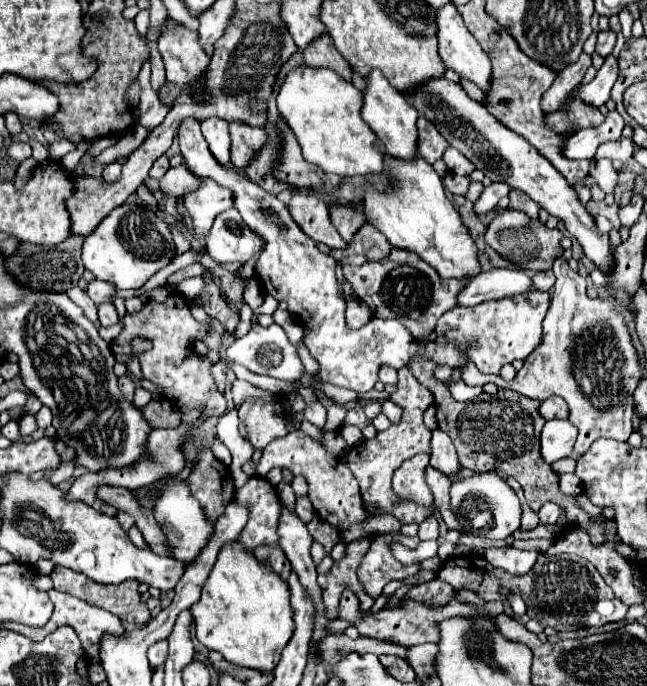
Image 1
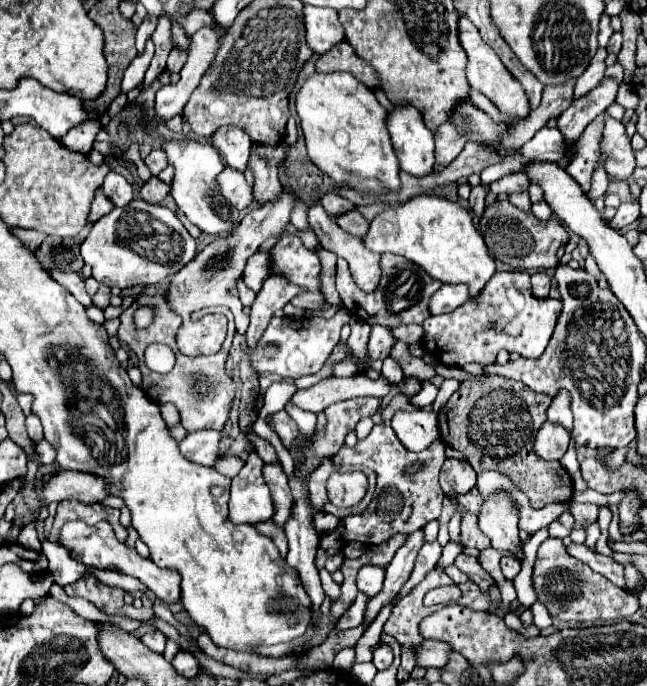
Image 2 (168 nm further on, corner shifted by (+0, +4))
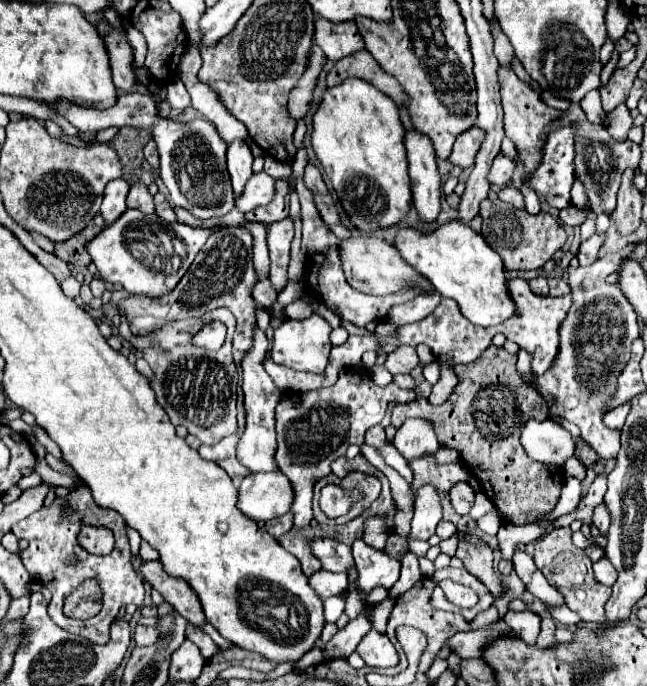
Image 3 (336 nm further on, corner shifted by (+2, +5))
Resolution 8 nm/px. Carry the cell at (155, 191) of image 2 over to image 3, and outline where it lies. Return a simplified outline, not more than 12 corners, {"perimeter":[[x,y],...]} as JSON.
{"perimeter":[[138,182],[128,192],[128,208],[154,212],[152,194]]}

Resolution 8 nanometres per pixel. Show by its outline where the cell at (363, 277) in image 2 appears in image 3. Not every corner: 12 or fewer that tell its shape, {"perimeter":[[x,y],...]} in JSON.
{"perimeter":[[374,236],[338,244],[346,280],[382,296],[406,282],[432,284]]}

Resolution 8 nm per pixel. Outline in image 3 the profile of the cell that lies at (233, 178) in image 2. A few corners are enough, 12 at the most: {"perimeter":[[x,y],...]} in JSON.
{"perimeter":[[252,174],[236,208],[246,214],[266,206],[274,194],[274,178]]}

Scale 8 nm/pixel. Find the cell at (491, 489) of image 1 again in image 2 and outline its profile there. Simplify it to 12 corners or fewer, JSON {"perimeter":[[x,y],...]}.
{"perimeter":[[506,493],[482,503],[478,525],[492,547],[524,561],[518,511]]}

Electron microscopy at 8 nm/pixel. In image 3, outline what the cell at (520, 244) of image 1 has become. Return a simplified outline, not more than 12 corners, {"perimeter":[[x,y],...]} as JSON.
{"perimeter":[[484,200],[482,236],[506,270],[538,270],[568,238],[552,214]]}

